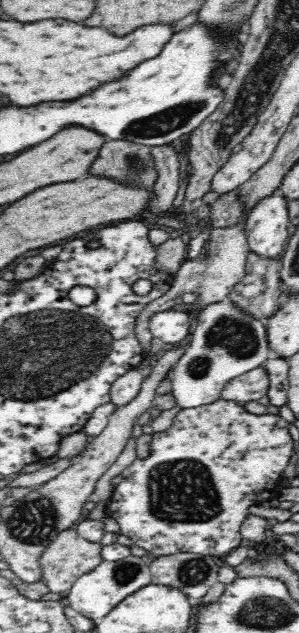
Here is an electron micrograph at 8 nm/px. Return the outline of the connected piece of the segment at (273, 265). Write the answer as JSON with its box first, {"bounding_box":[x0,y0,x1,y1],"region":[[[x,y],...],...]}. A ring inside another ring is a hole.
{"bounding_box":[226,249,280,319],"region":[[[249,249],[245,257],[245,268],[246,275],[234,285],[226,298],[256,318],[266,319],[280,305],[280,259],[259,256]]]}

